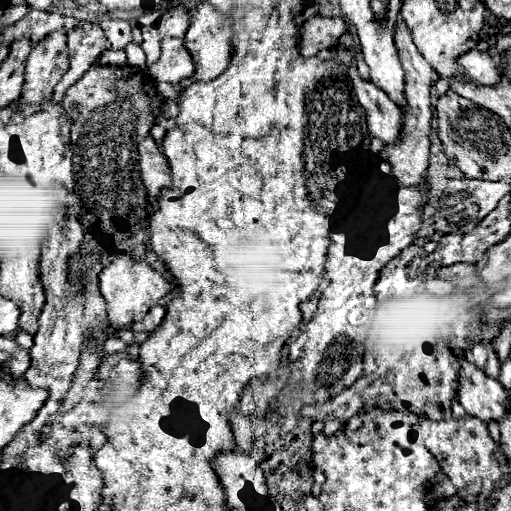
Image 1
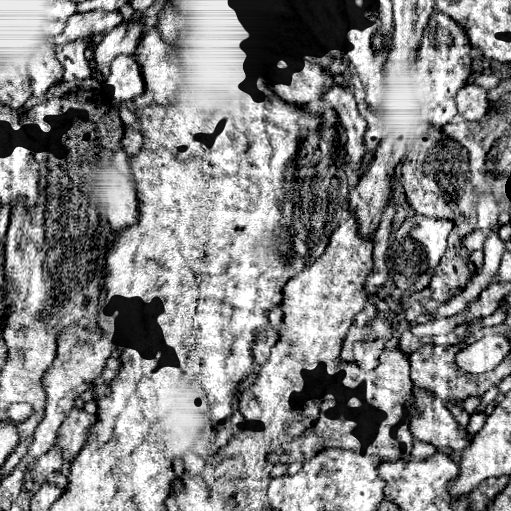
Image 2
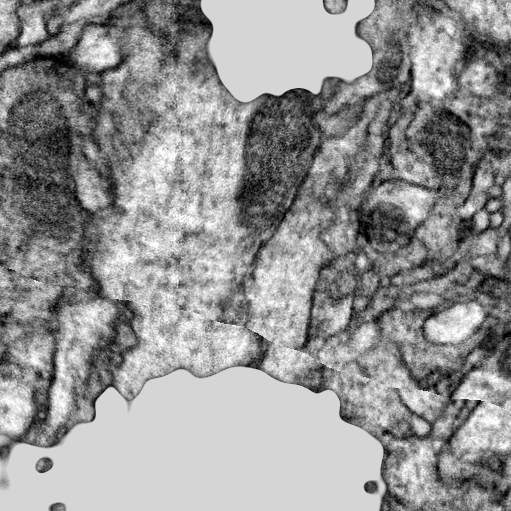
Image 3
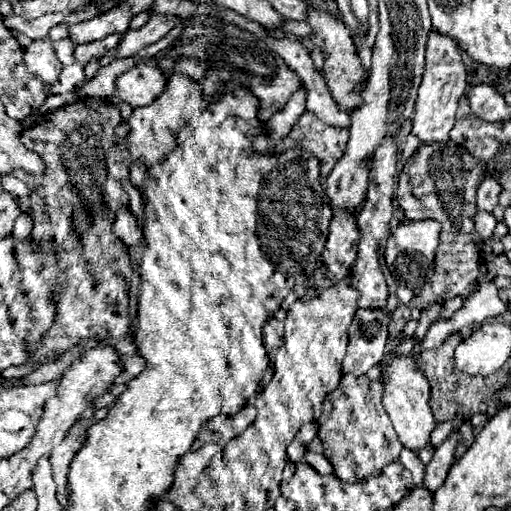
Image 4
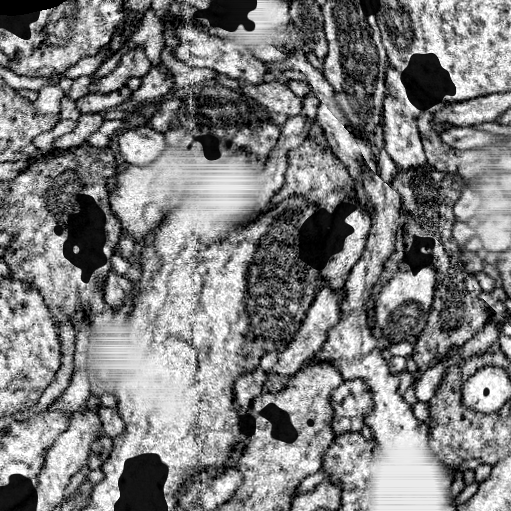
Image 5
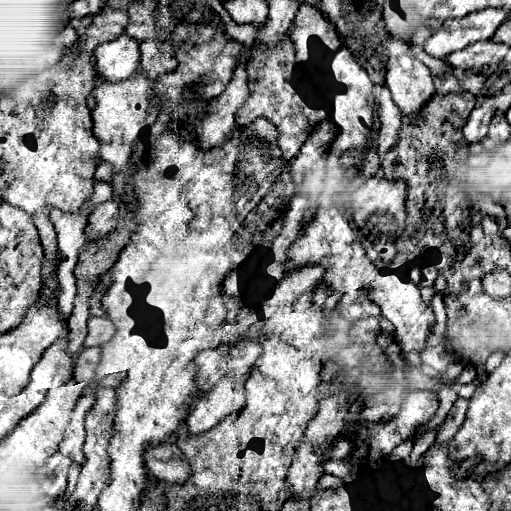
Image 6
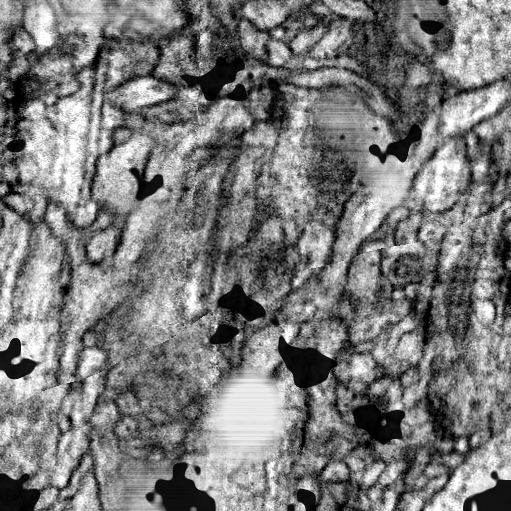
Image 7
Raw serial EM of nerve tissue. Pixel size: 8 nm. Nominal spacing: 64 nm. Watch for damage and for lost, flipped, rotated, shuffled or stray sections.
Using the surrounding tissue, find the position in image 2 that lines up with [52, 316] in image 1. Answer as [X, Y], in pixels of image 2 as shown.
[10, 367]

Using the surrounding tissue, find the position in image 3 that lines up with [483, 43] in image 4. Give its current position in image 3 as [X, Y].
[481, 22]

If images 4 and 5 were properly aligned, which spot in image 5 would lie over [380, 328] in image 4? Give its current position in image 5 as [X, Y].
[371, 386]

